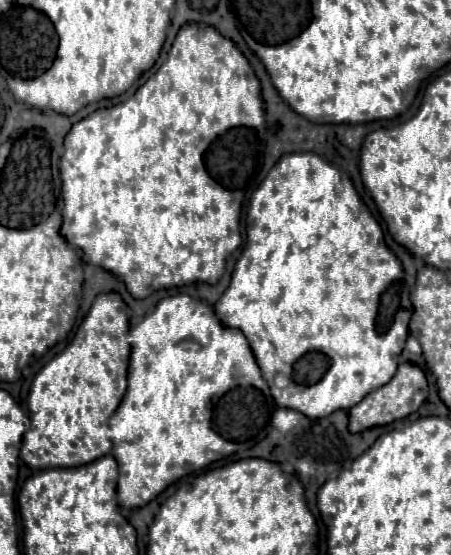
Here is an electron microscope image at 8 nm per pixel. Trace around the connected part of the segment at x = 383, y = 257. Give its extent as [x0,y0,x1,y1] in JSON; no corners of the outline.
[215,153,411,419]

